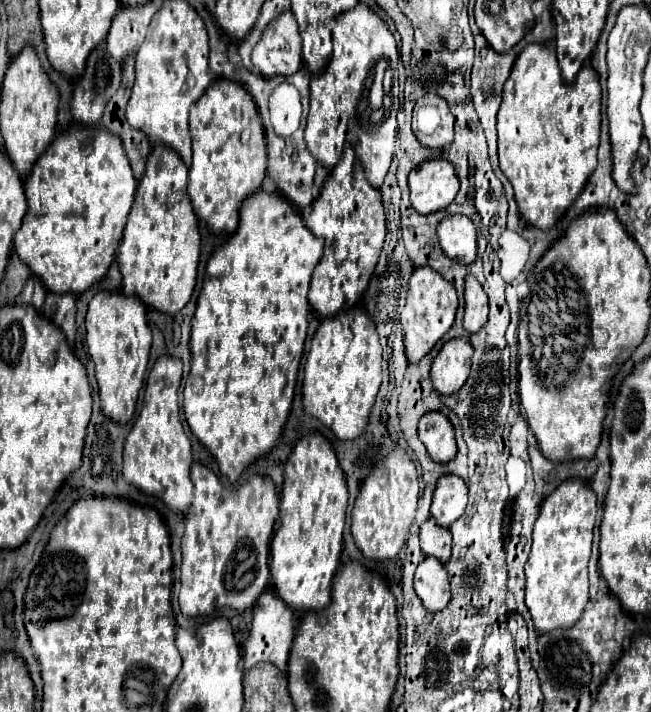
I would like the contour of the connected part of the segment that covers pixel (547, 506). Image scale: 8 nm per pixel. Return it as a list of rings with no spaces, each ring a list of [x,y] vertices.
[[[567,480],[541,504],[539,518],[533,528],[533,544],[529,560],[525,562],[525,606],[533,618],[537,634],[545,634],[557,628],[575,626],[581,618],[585,604],[589,600],[589,580],[587,580],[587,562],[591,556],[591,540],[595,526],[595,494],[587,482]]]

